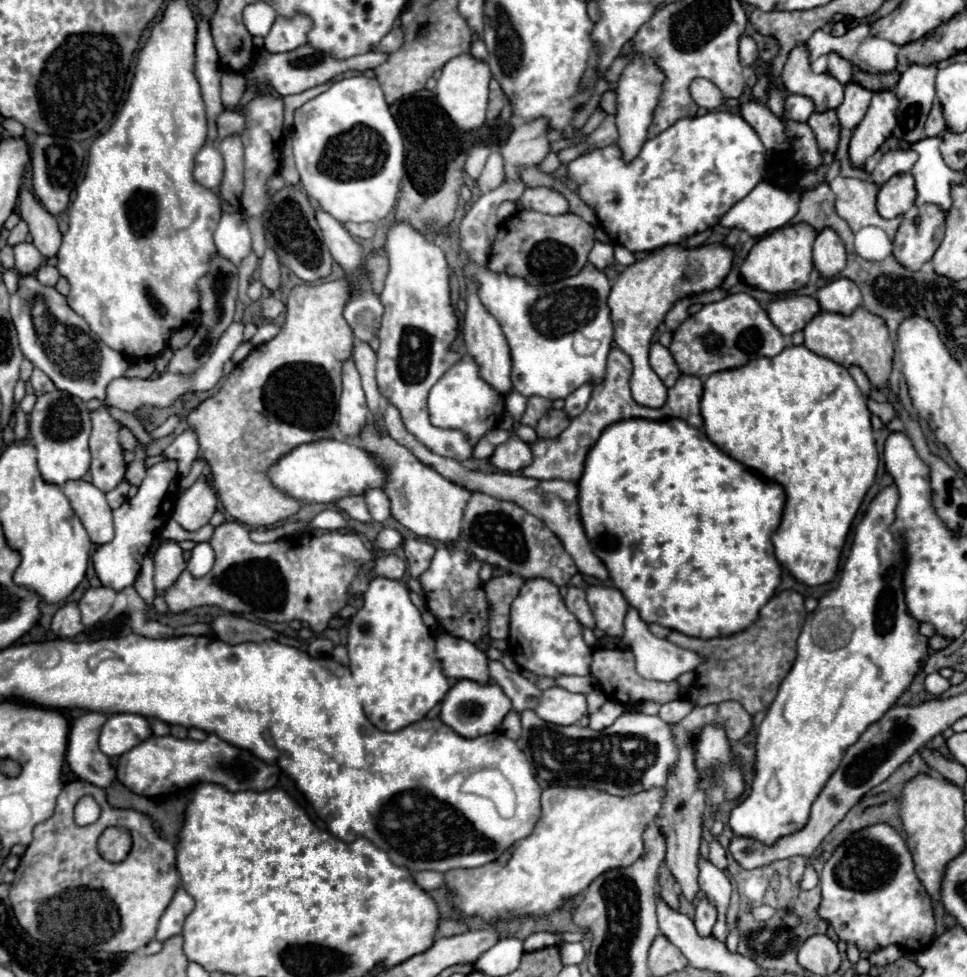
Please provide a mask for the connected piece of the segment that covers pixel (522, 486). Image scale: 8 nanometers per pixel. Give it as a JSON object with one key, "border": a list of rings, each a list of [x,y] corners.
{"border":[[[386,400],[386,406],[384,406],[384,424],[386,424],[386,432],[388,432],[390,438],[394,438],[404,448],[408,448],[422,464],[434,468],[446,480],[462,486],[468,492],[482,492],[482,494],[494,496],[498,500],[514,502],[514,504],[522,506],[526,512],[530,512],[536,518],[540,518],[562,540],[562,544],[564,544],[566,552],[572,556],[578,572],[582,572],[586,576],[600,578],[600,580],[606,580],[608,578],[608,570],[604,568],[604,564],[600,562],[600,558],[592,552],[592,548],[588,544],[588,538],[584,534],[584,528],[580,524],[580,518],[578,518],[578,492],[576,492],[578,486],[576,484],[564,484],[564,480],[548,480],[548,482],[542,482],[542,480],[532,480],[532,478],[526,478],[526,476],[520,476],[520,474],[506,474],[506,472],[486,474],[486,472],[466,470],[458,460],[452,460],[452,458],[446,458],[446,456],[438,456],[438,454],[430,452],[422,442],[418,442],[404,428],[404,422],[400,418],[398,408],[392,402],[388,402],[388,400]]]}

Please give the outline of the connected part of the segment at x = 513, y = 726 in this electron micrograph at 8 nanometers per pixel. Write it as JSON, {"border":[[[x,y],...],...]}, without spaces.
{"border":[[[508,712],[504,716],[504,722],[502,722],[502,734],[512,738],[512,740],[518,740],[520,738],[520,714],[518,712]]]}

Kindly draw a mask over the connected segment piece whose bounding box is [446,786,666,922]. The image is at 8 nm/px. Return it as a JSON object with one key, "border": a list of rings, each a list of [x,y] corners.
{"border":[[[552,786],[542,792],[542,818],[534,826],[532,834],[516,842],[508,858],[484,864],[480,868],[446,872],[446,888],[452,892],[452,904],[466,916],[482,916],[490,922],[498,918],[514,918],[524,914],[548,914],[562,908],[566,900],[588,888],[588,884],[600,874],[630,866],[644,852],[644,830],[656,820],[666,788],[650,788],[630,796],[612,796],[592,786]]]}

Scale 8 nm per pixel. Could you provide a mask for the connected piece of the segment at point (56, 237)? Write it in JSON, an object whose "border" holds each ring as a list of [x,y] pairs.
{"border":[[[24,186],[20,192],[20,218],[28,224],[32,244],[38,248],[38,252],[50,260],[58,254],[60,244],[62,244],[62,234],[58,230],[56,218],[40,206],[40,202],[34,198],[34,194]]]}

